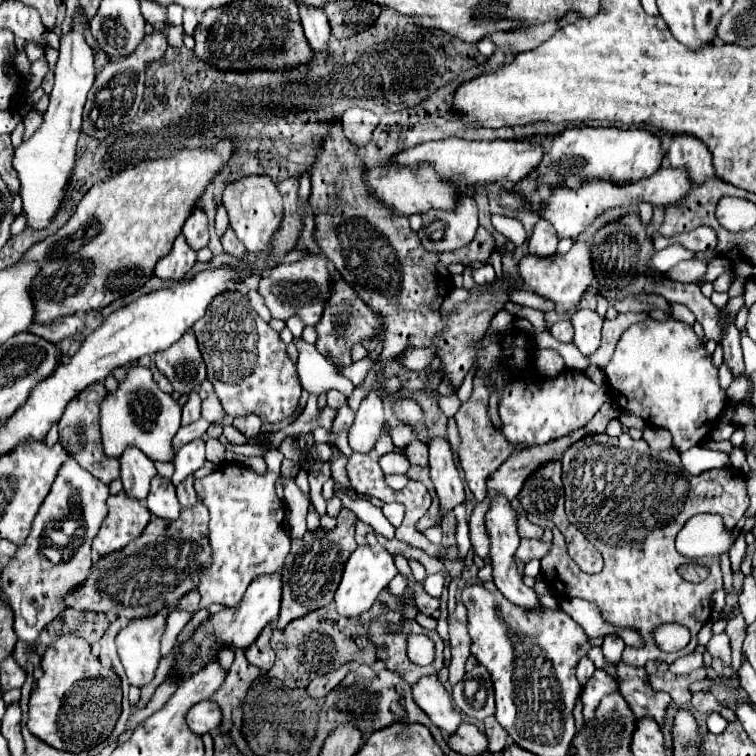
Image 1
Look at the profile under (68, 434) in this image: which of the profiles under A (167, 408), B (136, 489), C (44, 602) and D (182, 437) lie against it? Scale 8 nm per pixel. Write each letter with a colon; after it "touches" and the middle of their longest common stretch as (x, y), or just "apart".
A: touches (100, 431)
B: touches (119, 467)
C: touches (88, 471)
D: apart

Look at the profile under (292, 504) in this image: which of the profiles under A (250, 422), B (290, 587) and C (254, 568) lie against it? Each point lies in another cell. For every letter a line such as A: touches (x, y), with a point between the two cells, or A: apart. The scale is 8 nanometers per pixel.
A: apart
B: touches (301, 537)
C: touches (283, 521)

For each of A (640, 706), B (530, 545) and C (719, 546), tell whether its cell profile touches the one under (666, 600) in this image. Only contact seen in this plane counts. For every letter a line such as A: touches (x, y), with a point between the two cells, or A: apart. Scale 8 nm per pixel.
A: touches (631, 665)
B: touches (549, 551)
C: touches (684, 524)

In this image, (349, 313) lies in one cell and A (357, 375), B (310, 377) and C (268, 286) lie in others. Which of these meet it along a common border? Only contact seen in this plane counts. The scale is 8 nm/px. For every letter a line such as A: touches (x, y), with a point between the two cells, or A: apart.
A: touches (344, 365)
B: touches (320, 351)
C: touches (327, 297)

